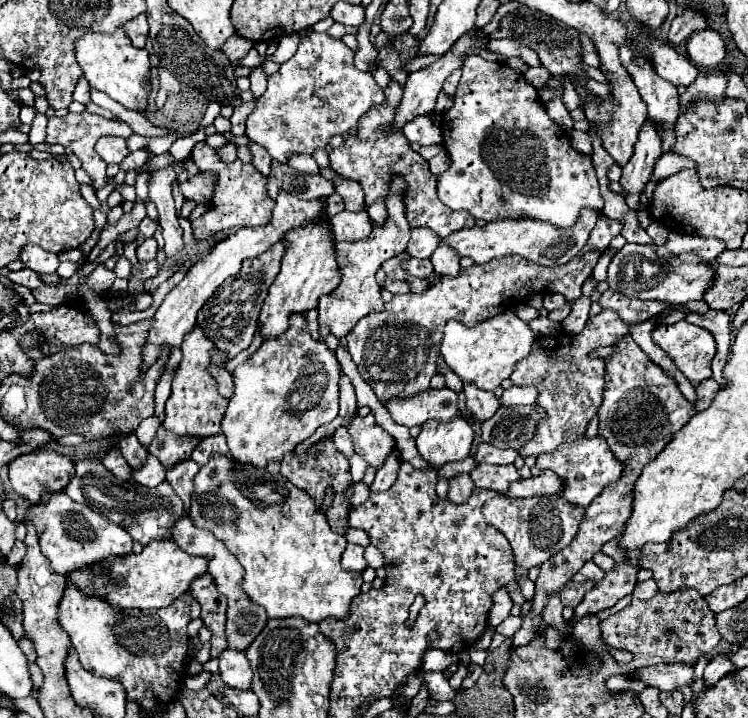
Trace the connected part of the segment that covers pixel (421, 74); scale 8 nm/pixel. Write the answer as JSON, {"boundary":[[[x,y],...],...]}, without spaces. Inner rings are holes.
{"boundary":[[[471,30],[471,32],[467,32],[465,36],[461,36],[461,38],[455,42],[455,46],[453,46],[447,54],[443,54],[443,58],[441,58],[439,62],[431,64],[429,68],[421,68],[421,70],[417,70],[417,72],[411,72],[409,78],[407,78],[407,82],[405,82],[405,92],[403,92],[401,104],[397,106],[397,112],[395,112],[395,124],[391,124],[391,128],[399,128],[399,130],[401,130],[403,124],[407,124],[409,120],[413,120],[415,116],[427,116],[427,114],[431,114],[433,108],[435,108],[435,100],[437,100],[437,96],[439,96],[441,88],[443,88],[445,78],[447,78],[453,70],[457,70],[457,68],[463,66],[465,52],[467,52],[469,48],[485,48],[485,44],[487,44],[487,38],[475,38],[475,30]]]}

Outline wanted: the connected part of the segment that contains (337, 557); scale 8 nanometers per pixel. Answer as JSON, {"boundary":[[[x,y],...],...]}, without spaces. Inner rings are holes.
{"boundary":[[[217,452],[211,456],[209,464],[201,466],[193,484],[189,508],[191,522],[199,528],[211,530],[225,542],[229,552],[245,568],[243,590],[255,604],[261,604],[267,610],[269,618],[301,616],[309,622],[319,622],[329,616],[337,620],[347,618],[351,600],[361,592],[363,578],[359,572],[341,566],[341,554],[347,540],[329,528],[325,514],[317,512],[317,506],[307,492],[295,488],[289,480],[283,480],[281,474],[271,474],[261,468],[239,468],[239,464],[231,460],[231,454],[219,456]]]}

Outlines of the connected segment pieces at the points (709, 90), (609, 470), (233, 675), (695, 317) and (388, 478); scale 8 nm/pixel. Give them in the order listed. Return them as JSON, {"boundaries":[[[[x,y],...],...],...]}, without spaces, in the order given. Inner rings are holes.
{"boundaries":[[[[713,72],[711,76],[699,74],[697,80],[687,88],[687,92],[681,94],[681,108],[687,108],[689,104],[693,104],[701,94],[707,94],[711,100],[719,98],[725,94],[725,86],[727,86],[727,78],[723,74],[717,74],[717,72]]],[[[583,434],[573,442],[563,442],[559,448],[555,448],[555,452],[539,456],[537,464],[531,468],[531,474],[539,476],[543,470],[553,470],[565,480],[565,492],[561,494],[565,500],[587,508],[587,504],[591,504],[593,498],[599,496],[599,492],[605,486],[619,480],[623,464],[619,464],[619,460],[615,460],[615,454],[611,452],[611,448],[607,448],[607,442],[601,436],[587,438]]],[[[225,648],[223,652],[219,652],[217,660],[219,660],[219,676],[227,686],[239,688],[239,690],[251,688],[253,674],[251,674],[249,662],[247,662],[243,652]]],[[[709,310],[705,314],[689,314],[687,322],[693,322],[697,326],[707,328],[717,342],[717,354],[713,358],[713,378],[717,380],[719,386],[727,386],[723,378],[723,368],[729,360],[729,350],[731,350],[731,322],[729,314],[723,310]]],[[[397,448],[391,450],[391,456],[387,456],[383,468],[377,470],[377,476],[375,476],[375,482],[371,484],[371,492],[381,492],[381,490],[387,490],[395,480],[397,480],[397,474],[399,474],[399,466],[401,466],[401,460],[399,460],[399,454],[397,454]]]]}

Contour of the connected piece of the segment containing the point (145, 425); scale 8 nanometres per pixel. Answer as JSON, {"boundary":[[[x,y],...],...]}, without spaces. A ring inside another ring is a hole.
{"boundary":[[[151,416],[151,418],[147,418],[147,420],[143,420],[141,424],[139,424],[139,428],[135,430],[135,434],[137,434],[137,438],[139,438],[139,442],[141,444],[145,444],[145,448],[149,448],[149,444],[151,444],[151,440],[155,438],[155,432],[159,430],[159,420],[155,418],[155,416]]]}

